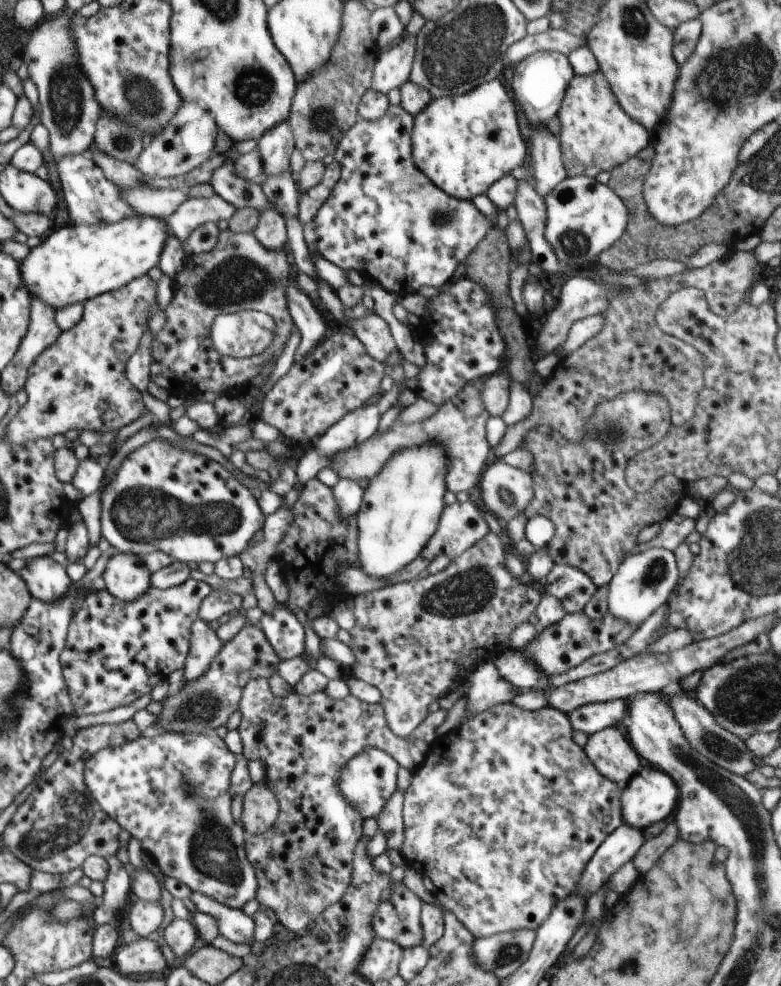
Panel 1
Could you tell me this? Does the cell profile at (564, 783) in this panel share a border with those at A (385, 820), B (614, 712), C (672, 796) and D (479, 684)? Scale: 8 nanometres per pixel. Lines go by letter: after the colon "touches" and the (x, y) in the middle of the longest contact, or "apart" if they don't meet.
A: touches (402, 821)
B: touches (569, 722)
C: touches (621, 814)
D: touches (488, 708)

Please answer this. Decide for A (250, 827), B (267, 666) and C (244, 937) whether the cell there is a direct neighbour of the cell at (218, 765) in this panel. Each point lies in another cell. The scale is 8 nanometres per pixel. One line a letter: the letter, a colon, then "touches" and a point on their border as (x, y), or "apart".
A: touches (244, 830)
B: touches (180, 732)
C: touches (215, 900)

